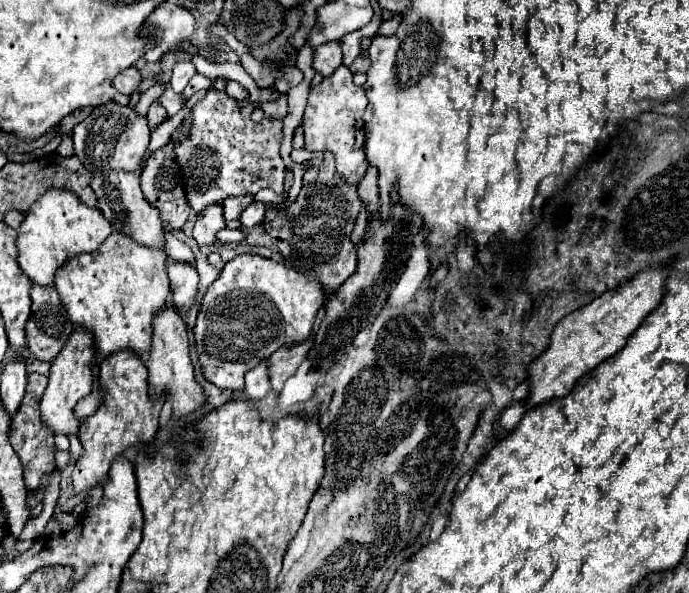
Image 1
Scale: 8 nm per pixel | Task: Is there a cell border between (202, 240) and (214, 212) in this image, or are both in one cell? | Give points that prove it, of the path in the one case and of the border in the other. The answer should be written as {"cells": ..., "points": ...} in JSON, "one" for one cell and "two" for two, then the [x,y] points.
{"cells":"one","points":[[206,236]]}

